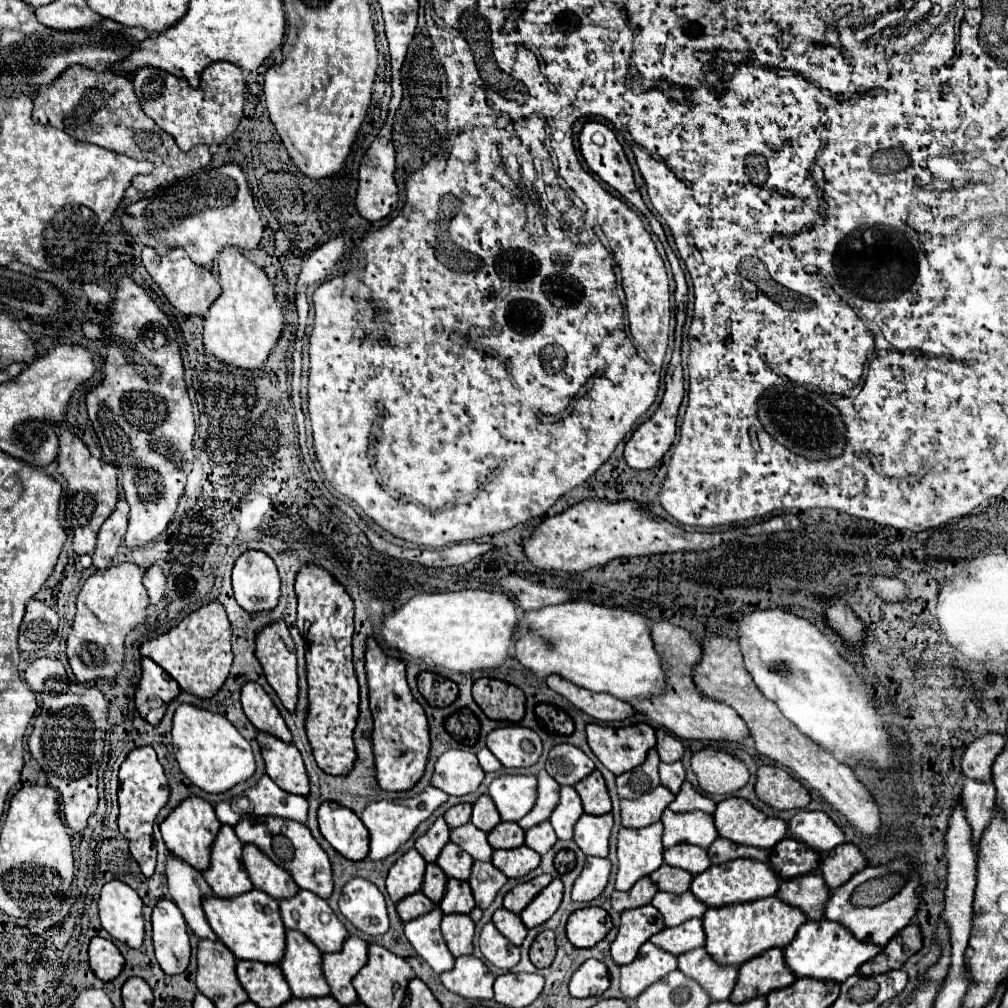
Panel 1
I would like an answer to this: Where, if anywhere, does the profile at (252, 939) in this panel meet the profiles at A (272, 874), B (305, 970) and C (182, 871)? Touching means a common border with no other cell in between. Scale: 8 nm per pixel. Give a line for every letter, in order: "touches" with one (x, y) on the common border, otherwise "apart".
A: touches (266, 893)
B: touches (284, 948)
C: touches (207, 919)

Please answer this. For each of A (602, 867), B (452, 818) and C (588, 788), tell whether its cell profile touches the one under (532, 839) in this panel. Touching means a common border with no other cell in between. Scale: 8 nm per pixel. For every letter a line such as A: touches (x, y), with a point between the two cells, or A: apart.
A: apart
B: apart
C: apart

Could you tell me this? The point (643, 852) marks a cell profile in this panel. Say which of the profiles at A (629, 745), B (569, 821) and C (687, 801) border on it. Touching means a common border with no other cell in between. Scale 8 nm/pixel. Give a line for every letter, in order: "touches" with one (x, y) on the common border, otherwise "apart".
A: apart
B: apart
C: apart

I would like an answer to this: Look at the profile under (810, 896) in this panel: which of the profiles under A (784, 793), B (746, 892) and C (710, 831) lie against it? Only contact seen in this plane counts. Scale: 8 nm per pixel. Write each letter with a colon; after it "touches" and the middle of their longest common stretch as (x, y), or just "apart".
A: apart
B: touches (778, 886)
C: apart

